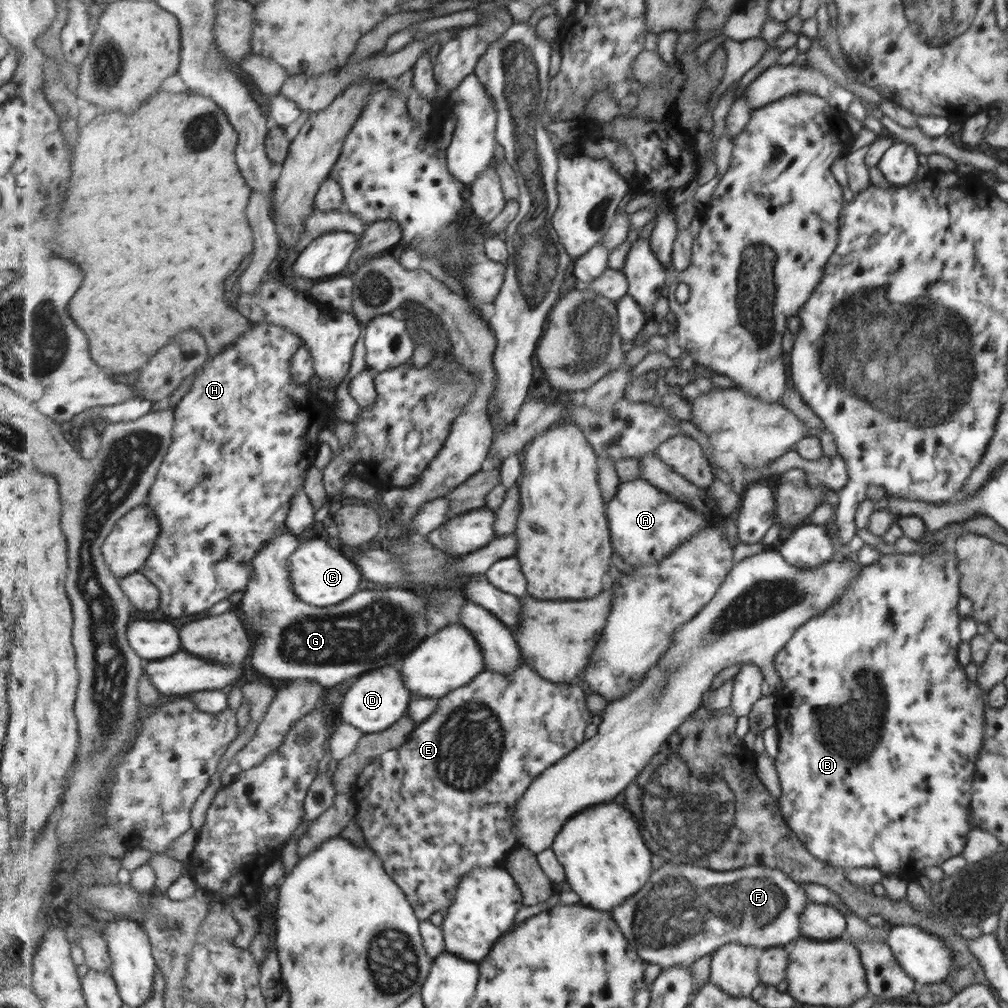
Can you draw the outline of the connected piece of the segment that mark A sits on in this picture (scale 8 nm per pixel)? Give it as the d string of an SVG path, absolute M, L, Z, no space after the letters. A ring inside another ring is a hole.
M643 478L619 484L616 495L608 503L606 515L616 552L633 568L661 562L679 545L687 542L688 537L709 525L703 513L677 502Z

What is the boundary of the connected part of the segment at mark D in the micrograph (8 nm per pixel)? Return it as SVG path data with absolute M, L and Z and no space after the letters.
M387 666L363 673L353 680L338 706L342 723L351 724L367 733L381 733L402 721L408 714L412 692L407 688L403 673L398 666Z

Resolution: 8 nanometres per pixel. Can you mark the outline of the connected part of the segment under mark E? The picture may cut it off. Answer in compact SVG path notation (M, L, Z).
M522 658L520 665L512 673L501 674L494 670L482 671L469 684L441 698L435 714L431 716L429 721L425 721L419 725L410 734L408 741L403 746L391 749L389 752L379 755L370 763L366 763L364 771L358 776L357 782L358 794L356 798L360 802L365 800L379 801L381 802L381 807L387 804L390 807L395 806L397 808L399 802L401 804L408 804L411 803L411 798L419 798L419 812L417 814L373 814L372 812L360 810L357 814L357 821L361 824L362 830L365 832L366 841L369 843L369 846L378 851L391 878L394 878L399 883L399 886L406 891L406 897L410 899L411 906L415 908L415 915L419 916L420 920L429 921L429 918L435 912L443 912L445 914L451 909L451 905L453 905L455 892L463 877L479 867L497 867L502 865L508 858L508 855L520 846L519 837L514 831L514 826L516 825L514 814L516 814L516 810L518 809L519 801L538 776L544 774L547 769L557 764L562 758L569 756L578 746L581 746L586 741L585 732L587 732L587 726L593 722L591 710L587 706L587 693L582 684L557 683L543 678L534 667L529 666L524 658Z

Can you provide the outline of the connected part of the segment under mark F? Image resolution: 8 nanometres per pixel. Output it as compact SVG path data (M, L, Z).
M665 864L653 872L648 882L635 897L613 910L612 915L642 956L651 964L660 965L661 970L675 966L689 966L699 957L713 954L727 943L741 943L744 946L763 950L775 946L790 946L802 933L802 914L810 904L805 887L791 879L785 872L773 866L746 866L739 870L711 870L692 864Z

